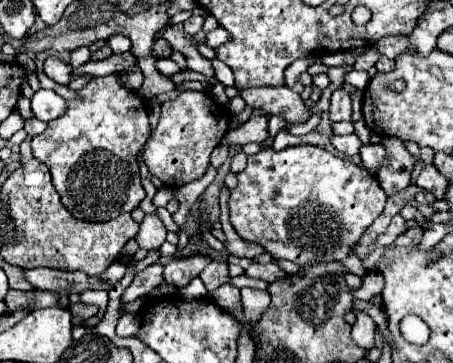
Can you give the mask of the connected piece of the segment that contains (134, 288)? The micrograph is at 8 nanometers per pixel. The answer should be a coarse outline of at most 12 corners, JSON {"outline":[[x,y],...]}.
{"outline":[[152,264],[136,274],[120,302],[148,296],[162,282],[162,266]]}

